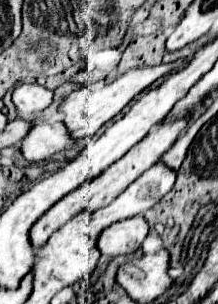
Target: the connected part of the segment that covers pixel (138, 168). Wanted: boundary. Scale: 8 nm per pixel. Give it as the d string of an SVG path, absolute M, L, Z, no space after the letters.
M176 120L172 124L158 124L154 126L132 150L128 150L118 162L114 162L110 168L106 168L98 178L78 186L76 190L72 190L66 198L62 198L62 202L56 202L36 224L34 224L34 230L30 230L30 240L36 248L40 248L42 244L46 244L46 238L50 238L50 234L54 230L58 230L58 226L64 226L66 220L74 218L76 214L88 210L88 212L94 212L98 208L104 208L108 206L116 196L120 196L140 174L144 174L148 168L152 168L160 158L162 154L176 142L176 138L180 136L180 132L186 128L188 120Z

